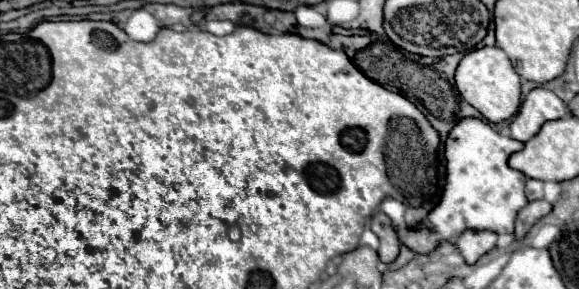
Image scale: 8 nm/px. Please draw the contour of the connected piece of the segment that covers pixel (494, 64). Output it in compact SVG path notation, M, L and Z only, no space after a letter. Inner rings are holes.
M496 43L491 47L485 46L482 49L474 49L462 57L462 61L456 69L456 87L458 87L458 93L462 95L462 99L466 103L470 103L474 109L478 109L490 123L502 123L502 121L510 119L520 107L520 77L514 71L508 55Z

